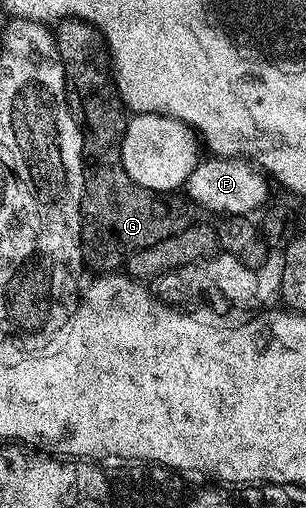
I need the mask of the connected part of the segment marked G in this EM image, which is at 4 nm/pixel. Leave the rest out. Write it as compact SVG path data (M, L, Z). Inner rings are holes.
M74 20L66 21L58 28L55 39L65 71L65 93L81 131L81 158L85 173L85 189L81 195L81 258L88 267L89 264L93 267L94 273L116 272L131 254L147 250L147 246L155 246L155 242L163 238L171 238L175 226L182 223L181 208L177 204L169 205L164 195L131 182L131 178L127 178L127 170L123 170L121 136L125 133L127 112L111 79L97 30L84 21Z

